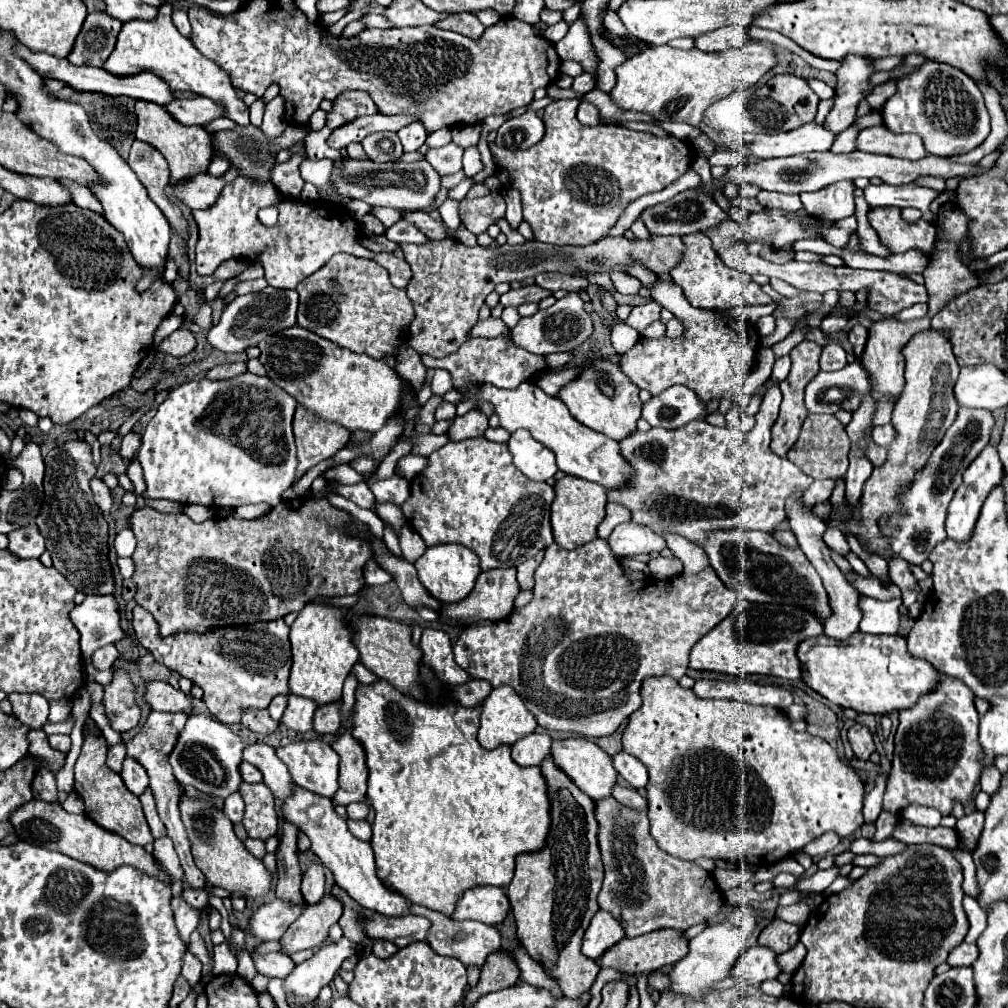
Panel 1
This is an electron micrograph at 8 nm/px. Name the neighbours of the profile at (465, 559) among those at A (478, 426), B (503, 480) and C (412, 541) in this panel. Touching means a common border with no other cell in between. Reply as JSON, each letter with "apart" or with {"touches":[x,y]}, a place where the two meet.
{"A":"apart","B":{"touches":[465,546]},"C":{"touches":[421,555]}}

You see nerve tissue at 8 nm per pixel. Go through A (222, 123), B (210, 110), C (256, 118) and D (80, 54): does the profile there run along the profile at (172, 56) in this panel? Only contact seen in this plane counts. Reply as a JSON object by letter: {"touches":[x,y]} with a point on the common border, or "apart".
{"A":{"touches":[232,120]},"B":{"touches":[208,97]},"C":{"touches":[249,115]},"D":{"touches":[114,46]}}

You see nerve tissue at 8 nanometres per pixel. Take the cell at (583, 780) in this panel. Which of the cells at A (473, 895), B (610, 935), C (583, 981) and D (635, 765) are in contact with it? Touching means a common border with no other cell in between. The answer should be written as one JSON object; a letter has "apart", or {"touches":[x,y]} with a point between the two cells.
{"A":"apart","B":"apart","C":{"touches":[571,778]},"D":{"touches":[613,766]}}

